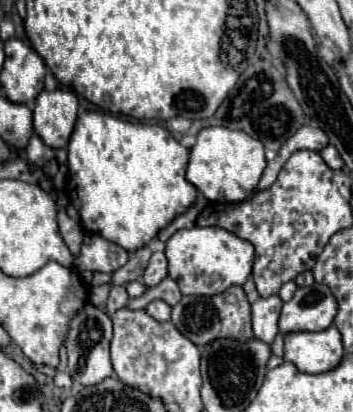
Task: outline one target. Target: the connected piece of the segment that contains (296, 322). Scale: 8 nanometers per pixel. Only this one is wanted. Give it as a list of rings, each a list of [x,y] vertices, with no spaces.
[[[323,283],[299,287],[293,297],[283,303],[279,331],[323,331],[331,327],[337,315],[337,301],[331,289]]]

